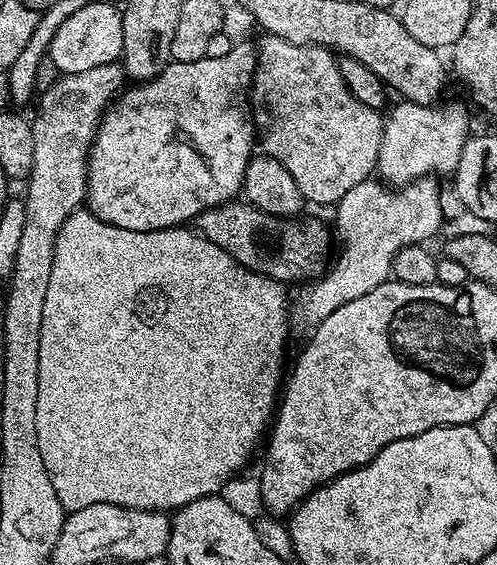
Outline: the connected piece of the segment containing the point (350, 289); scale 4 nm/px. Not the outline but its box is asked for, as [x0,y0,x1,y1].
[293,176,443,328]

